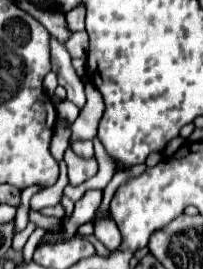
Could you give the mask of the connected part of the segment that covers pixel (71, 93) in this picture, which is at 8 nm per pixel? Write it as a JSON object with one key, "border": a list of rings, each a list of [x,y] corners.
{"border":[[[51,36],[51,42],[49,42],[49,48],[51,48],[51,68],[57,74],[59,84],[67,90],[67,100],[71,100],[79,108],[83,108],[85,106],[83,82],[71,66],[71,56],[69,56],[67,48],[59,40],[55,40],[53,36]]]}

